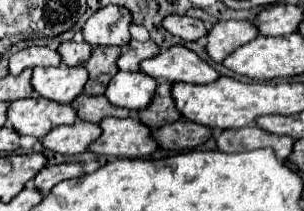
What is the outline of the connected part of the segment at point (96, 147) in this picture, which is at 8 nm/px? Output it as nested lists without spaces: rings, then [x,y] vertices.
[[[107,117],[101,121],[101,137],[91,145],[93,153],[113,157],[149,157],[159,149],[151,127],[137,119]]]

